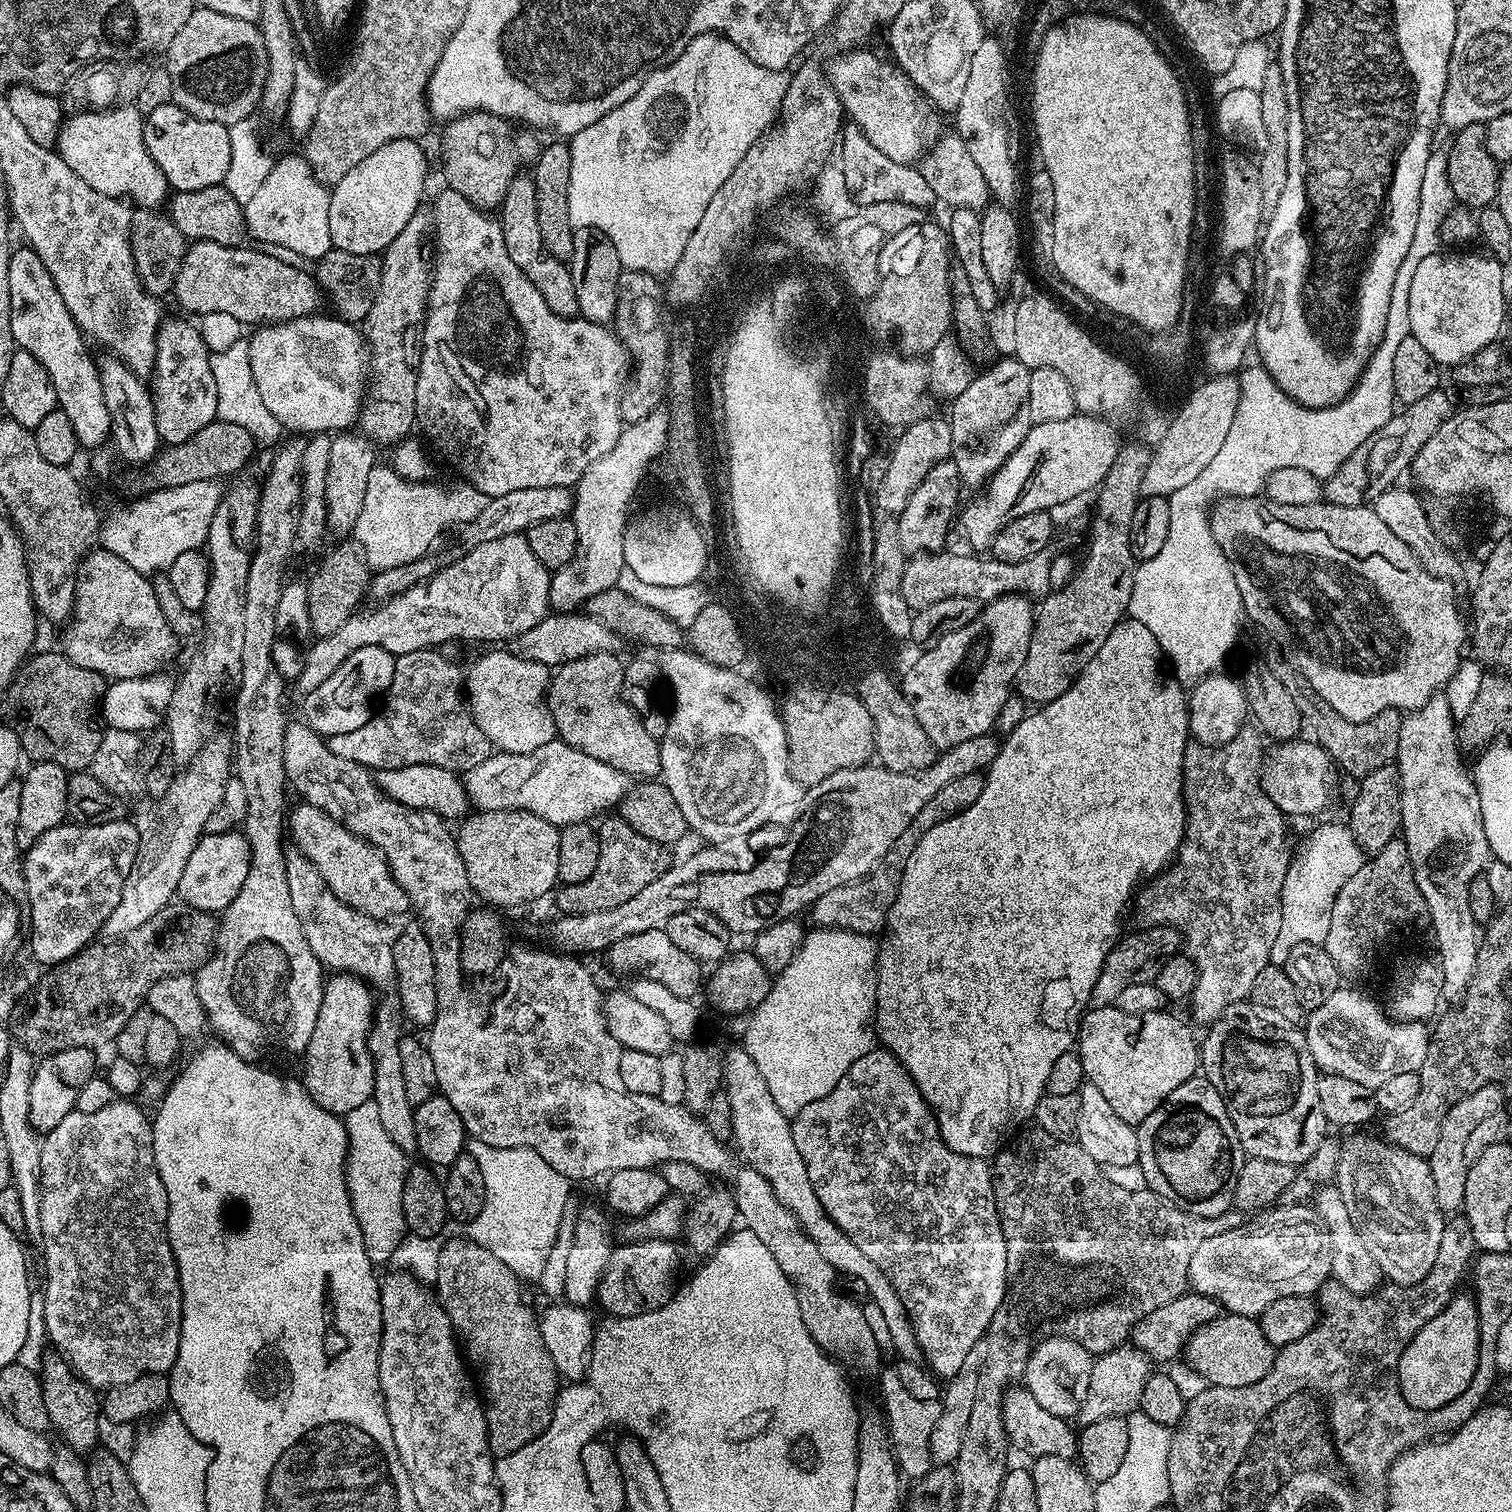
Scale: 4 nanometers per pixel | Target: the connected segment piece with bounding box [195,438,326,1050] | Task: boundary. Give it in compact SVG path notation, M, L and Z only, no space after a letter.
M288 438L284 445L276 452L276 457L272 460L272 465L268 468L268 477L265 478L264 484L260 488L260 505L258 506L258 514L256 515L256 538L254 541L254 547L252 549L252 561L250 562L250 574L246 578L246 594L244 595L244 613L242 614L242 626L244 627L244 633L242 634L242 654L240 655L240 662L238 665L238 671L240 671L240 685L236 688L236 701L232 704L232 724L236 727L236 748L234 744L234 776L235 779L242 782L242 790L246 790L246 810L248 815L243 817L242 831L245 838L248 839L248 845L250 846L250 874L246 874L246 882L242 882L242 890L238 890L238 898L234 898L234 902L230 902L230 906L225 908L222 915L218 920L218 927L216 929L216 946L211 956L209 956L207 962L204 963L200 969L195 973L196 977L196 989L198 990L198 998L202 1002L202 1010L206 1017L206 1024L209 1029L213 1028L217 1032L219 1039L223 1043L227 1044L230 1048L237 1050L245 1050L244 1048L296 1048L296 1050L304 1049L310 1042L310 1034L314 1034L314 1022L318 1018L318 1010L322 1006L322 994L324 993L324 982L326 979L326 969L323 964L318 962L318 958L314 954L314 950L310 950L310 942L306 942L306 934L302 934L302 922L298 922L298 914L294 914L294 906L290 902L290 886L286 886L286 862L288 861L286 855L286 847L284 848L284 838L286 842L286 808L284 812L284 788L286 792L286 785L288 784L288 775L284 769L284 730L290 723L290 717L284 713L284 688L286 688L286 682L282 678L282 674L278 674L278 669L274 666L274 659L271 657L271 647L274 646L274 642L278 637L277 633L277 620L275 618L275 612L278 610L279 595L282 594L282 590L286 583L286 576L284 576L284 567L288 564L288 559L292 556L292 547L297 547L298 541L296 538L296 527L298 526L298 514L300 513L300 467L302 466L302 452L304 450L305 441L300 438Z

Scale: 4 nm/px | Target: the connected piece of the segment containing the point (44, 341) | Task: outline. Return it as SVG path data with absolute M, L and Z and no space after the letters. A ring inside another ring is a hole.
M27 246L17 247L10 262L10 330L16 348L34 354L34 358L38 358L42 366L46 366L54 382L57 405L66 414L66 418L70 418L70 426L74 426L74 434L81 449L96 448L103 440L107 441L112 431L112 419L102 398L102 382L97 361L94 356L92 360L88 353L89 341L74 322L70 310L66 310L66 302L62 302L62 294L58 294L58 286L54 286L50 270L42 266L38 254Z

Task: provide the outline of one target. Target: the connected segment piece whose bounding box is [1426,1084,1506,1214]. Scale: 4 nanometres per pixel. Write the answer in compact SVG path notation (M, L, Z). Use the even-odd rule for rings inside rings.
M1498 1084L1482 1086L1480 1090L1474 1090L1450 1106L1446 1118L1442 1118L1442 1134L1438 1138L1438 1146L1434 1146L1434 1154L1426 1157L1430 1166L1430 1174L1434 1174L1434 1198L1438 1198L1440 1211L1445 1214L1456 1214L1463 1209L1466 1198L1466 1174L1468 1173L1465 1161L1465 1145L1469 1141L1470 1134L1474 1133L1477 1125L1485 1121L1486 1116L1496 1114L1506 1104L1503 1088Z

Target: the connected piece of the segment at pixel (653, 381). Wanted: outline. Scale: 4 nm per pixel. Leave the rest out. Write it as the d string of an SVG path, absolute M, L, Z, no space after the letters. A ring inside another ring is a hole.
M621 271L616 295L614 331L628 351L630 379L620 395L620 418L625 425L646 418L655 408L661 407L665 396L660 391L664 372L664 341L657 321L657 291L661 284L657 277L645 272Z

